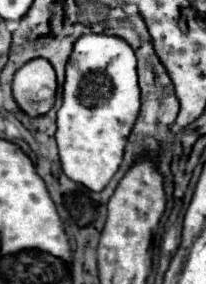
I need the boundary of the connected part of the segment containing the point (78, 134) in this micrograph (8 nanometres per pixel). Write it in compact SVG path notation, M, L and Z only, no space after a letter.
M80 35L66 63L62 107L56 115L56 143L64 173L92 191L102 191L122 163L138 111L140 89L130 45L116 35Z

